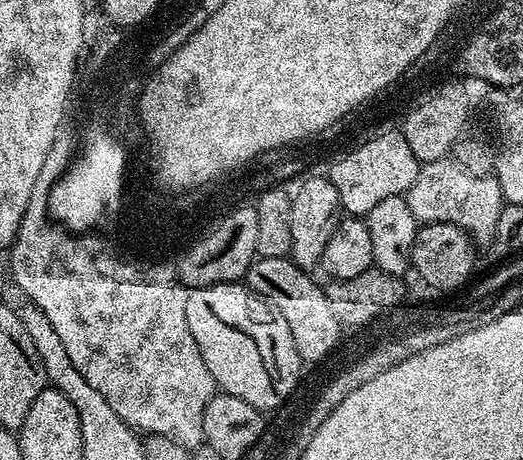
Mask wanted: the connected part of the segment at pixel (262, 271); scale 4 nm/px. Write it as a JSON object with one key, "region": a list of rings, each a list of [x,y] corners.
{"region":[[[256,257],[247,269],[246,285],[250,286],[260,298],[263,298],[289,324],[293,332],[293,340],[297,344],[297,352],[304,363],[319,362],[339,342],[341,327],[337,316],[333,316],[333,307],[329,305],[327,291],[322,285],[311,279],[308,271],[299,267],[290,257],[285,258],[260,258]]]}

